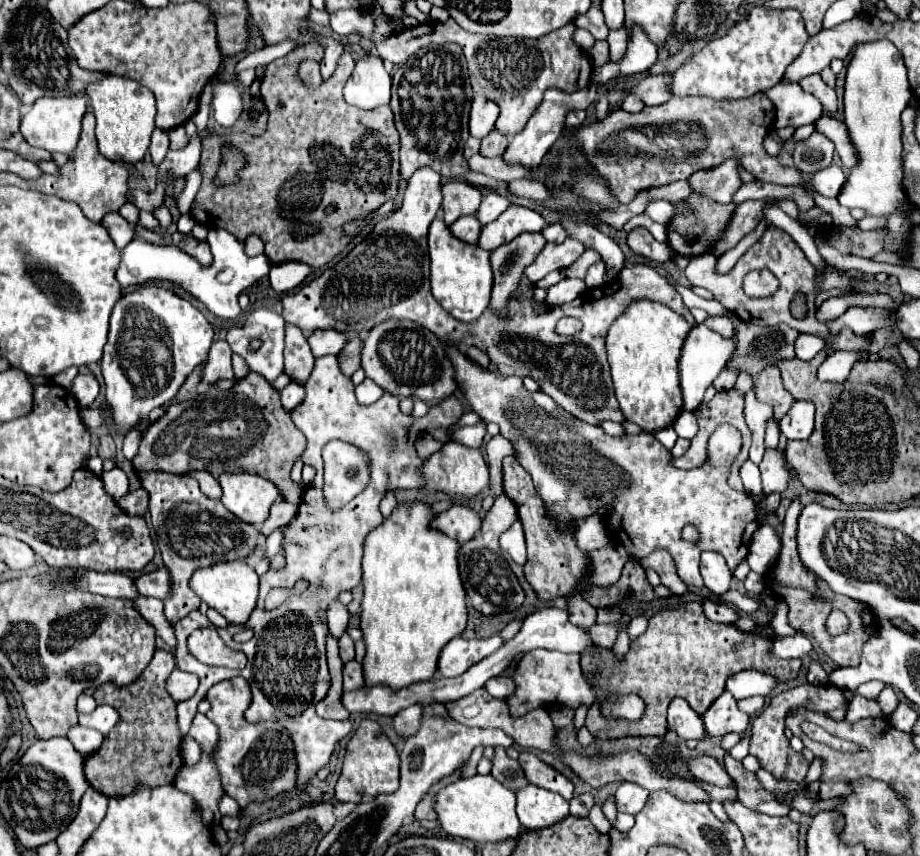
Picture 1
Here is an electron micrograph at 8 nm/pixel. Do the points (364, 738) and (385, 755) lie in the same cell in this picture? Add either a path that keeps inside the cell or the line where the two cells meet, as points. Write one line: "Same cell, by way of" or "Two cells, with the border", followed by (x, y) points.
Same cell, by way of (377, 744)

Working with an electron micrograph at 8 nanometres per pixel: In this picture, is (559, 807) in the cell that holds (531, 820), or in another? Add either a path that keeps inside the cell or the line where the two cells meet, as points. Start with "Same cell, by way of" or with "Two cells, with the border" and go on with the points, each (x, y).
Same cell, by way of (535, 816)

